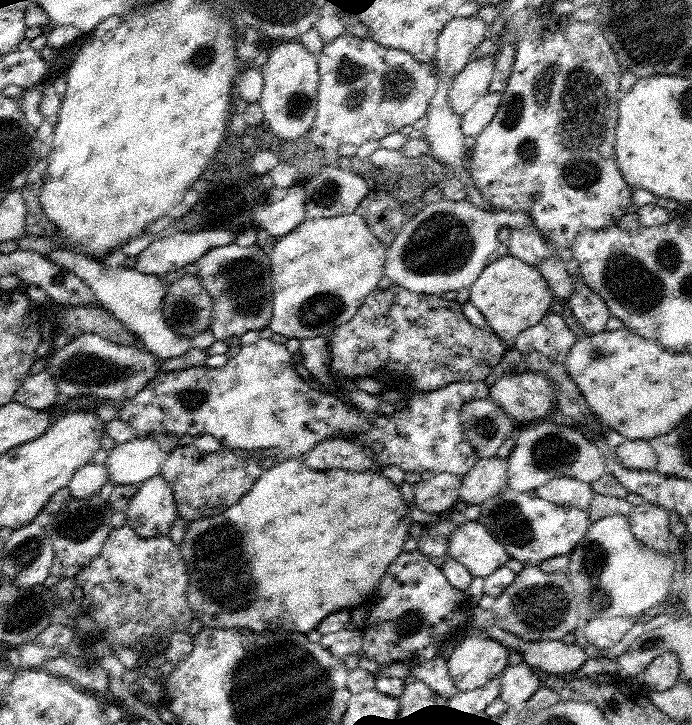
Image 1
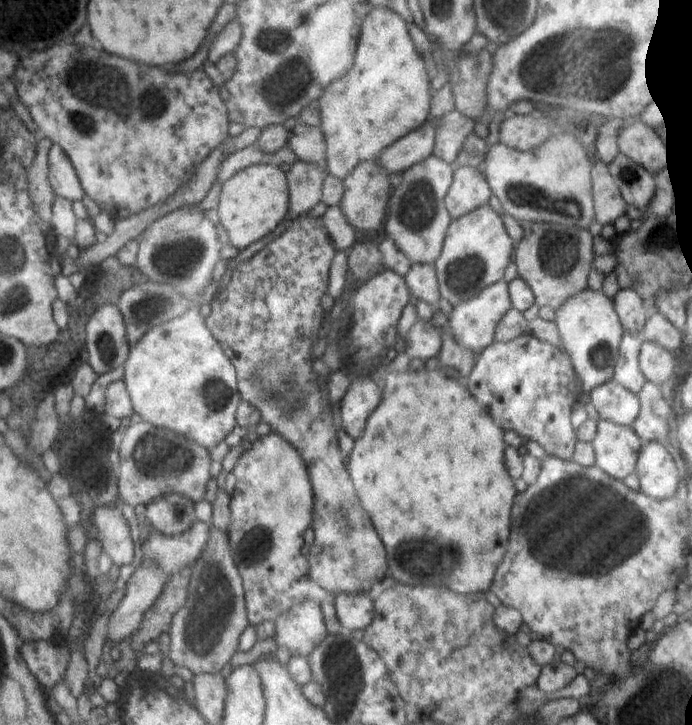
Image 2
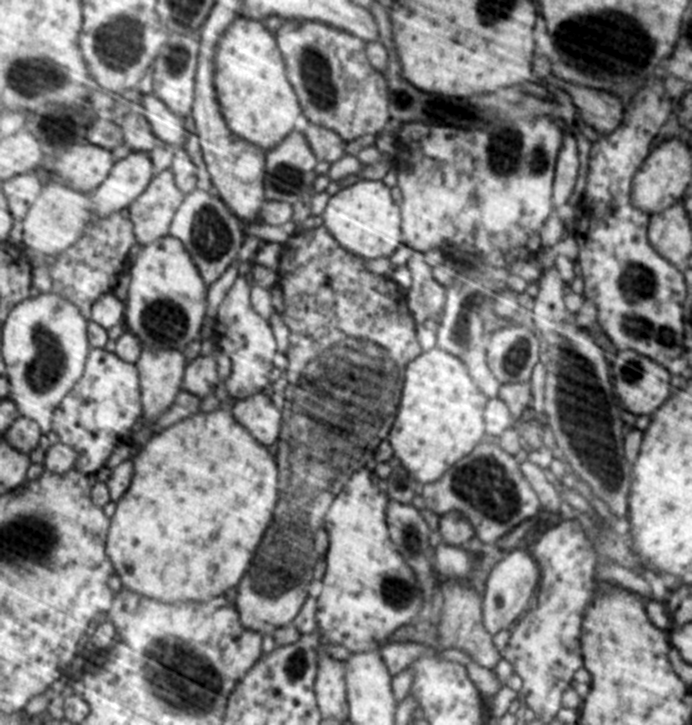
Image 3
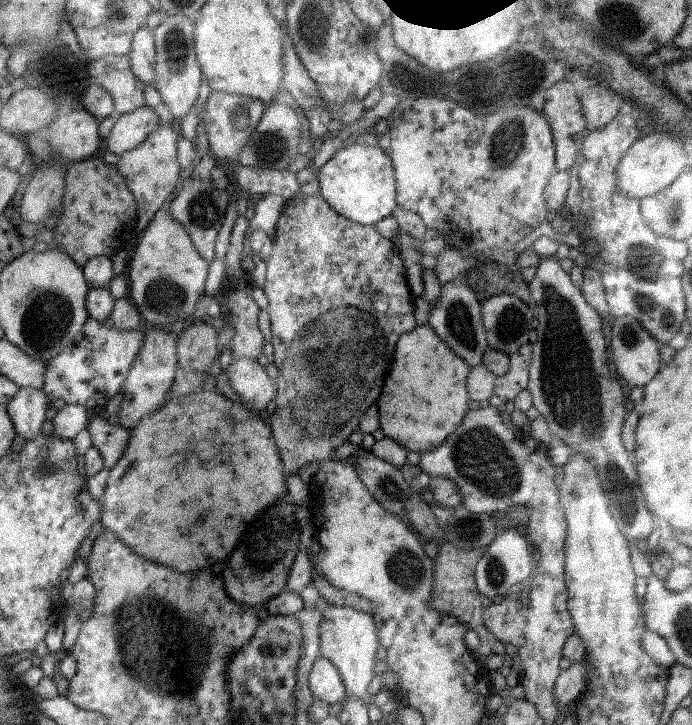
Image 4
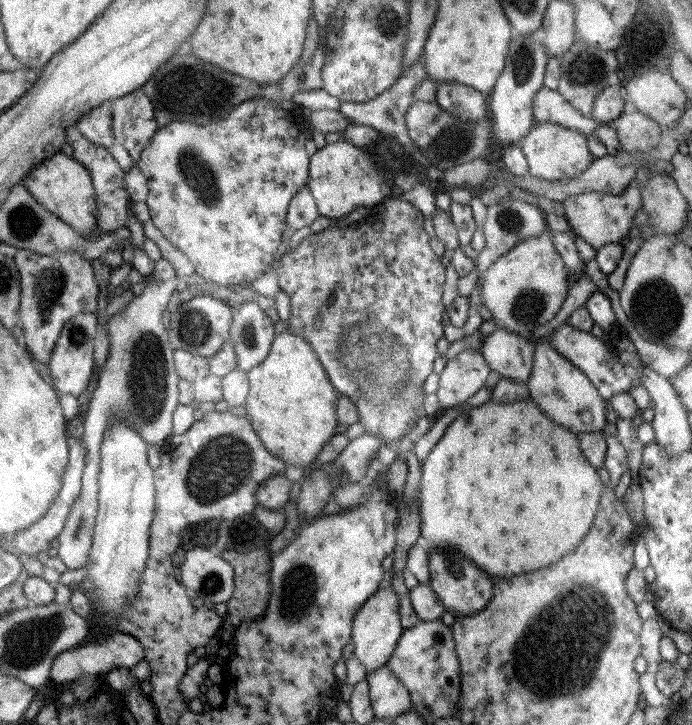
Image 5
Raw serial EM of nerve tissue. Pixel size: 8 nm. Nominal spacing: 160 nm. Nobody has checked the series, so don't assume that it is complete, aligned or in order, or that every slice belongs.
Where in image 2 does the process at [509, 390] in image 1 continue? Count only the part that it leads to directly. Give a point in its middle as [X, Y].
[368, 195]

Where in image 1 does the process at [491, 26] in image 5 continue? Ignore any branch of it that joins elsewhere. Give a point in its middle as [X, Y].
[642, 393]

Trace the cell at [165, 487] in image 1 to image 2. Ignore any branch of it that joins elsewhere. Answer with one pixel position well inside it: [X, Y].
[356, 613]

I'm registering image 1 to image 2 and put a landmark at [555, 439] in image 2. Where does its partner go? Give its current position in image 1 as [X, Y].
[364, 651]

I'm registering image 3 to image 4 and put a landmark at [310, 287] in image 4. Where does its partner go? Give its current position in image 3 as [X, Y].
[315, 321]

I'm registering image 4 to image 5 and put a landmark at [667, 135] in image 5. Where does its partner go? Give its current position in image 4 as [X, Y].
[32, 144]

